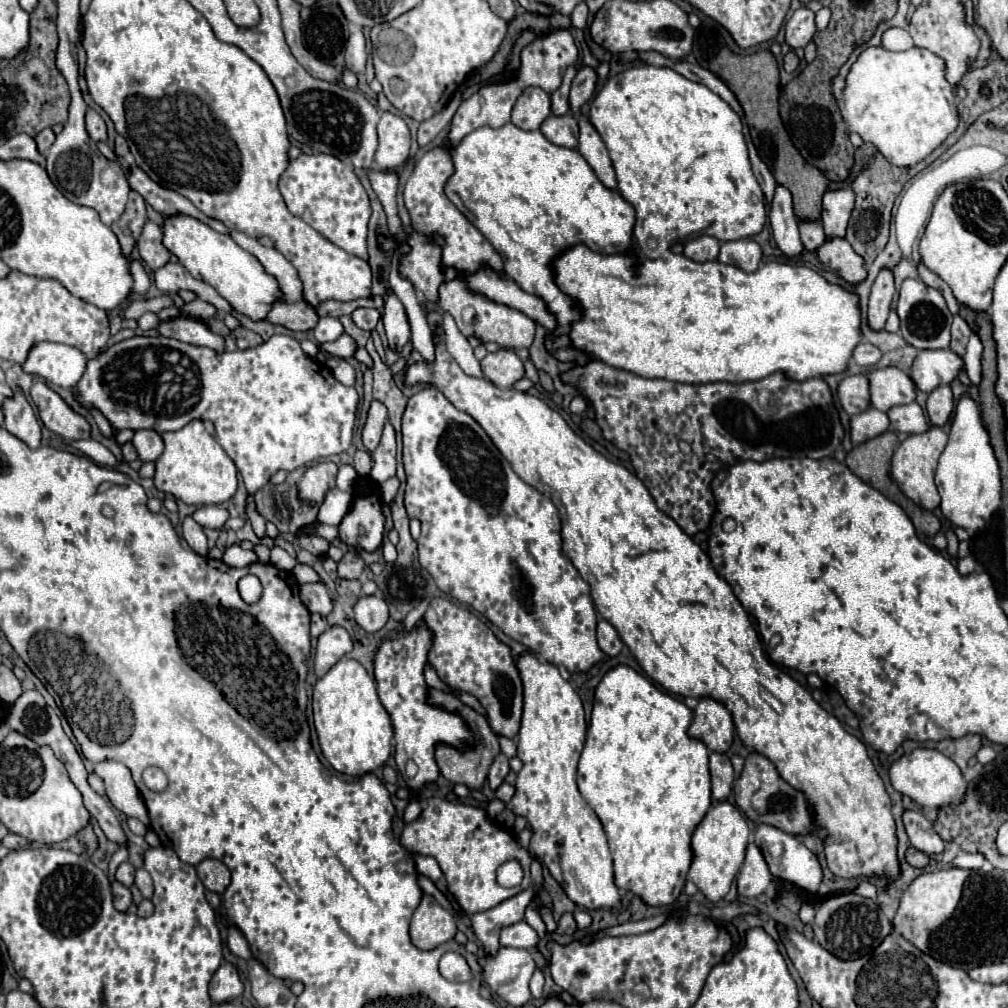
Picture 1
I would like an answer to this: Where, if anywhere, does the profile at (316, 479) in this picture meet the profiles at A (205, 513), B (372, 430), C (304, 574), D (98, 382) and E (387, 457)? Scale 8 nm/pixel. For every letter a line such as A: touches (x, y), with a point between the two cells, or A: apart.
A: apart
B: apart
C: apart
D: touches (316, 461)
E: apart

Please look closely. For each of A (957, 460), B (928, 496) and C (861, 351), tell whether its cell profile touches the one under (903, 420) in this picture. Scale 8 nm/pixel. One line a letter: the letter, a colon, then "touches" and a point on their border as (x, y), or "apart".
A: apart
B: touches (919, 433)
C: apart

